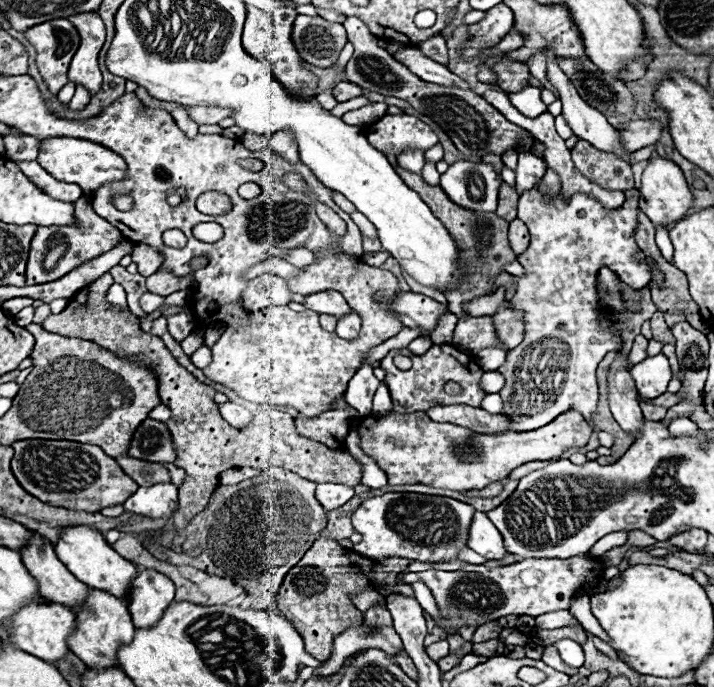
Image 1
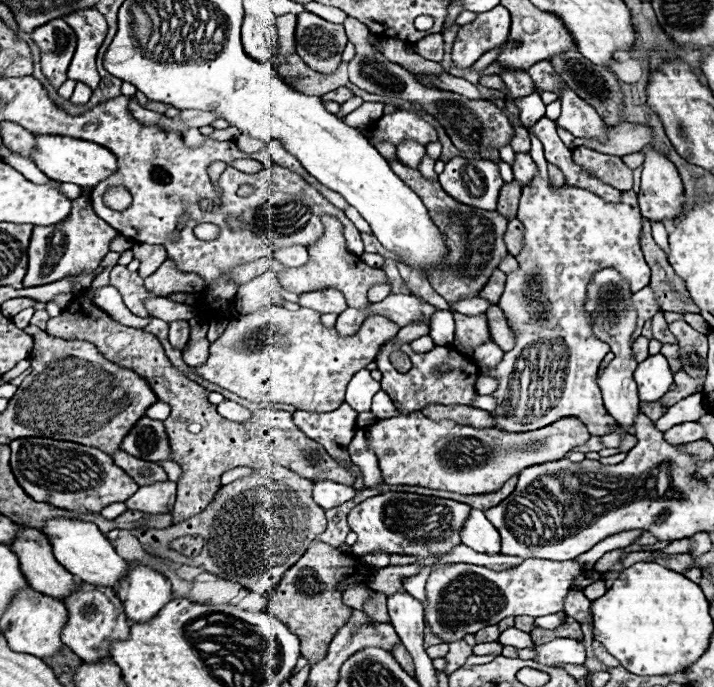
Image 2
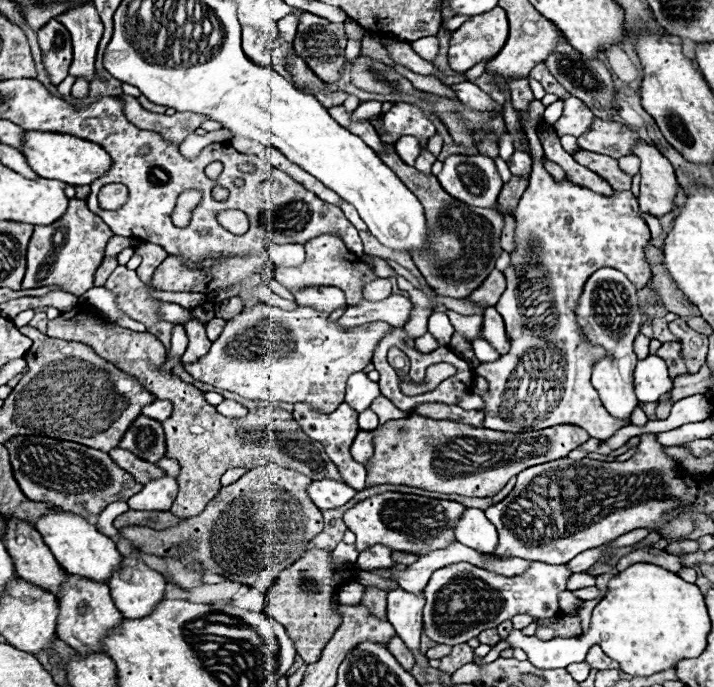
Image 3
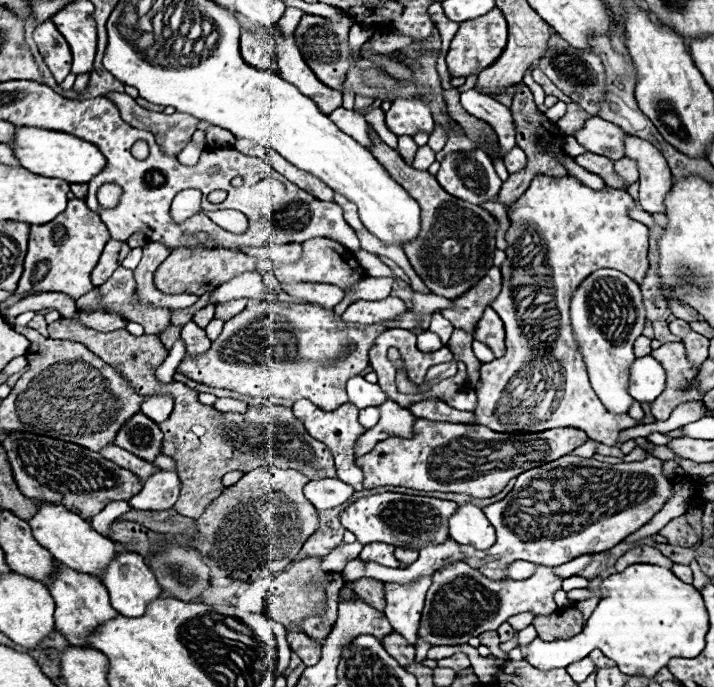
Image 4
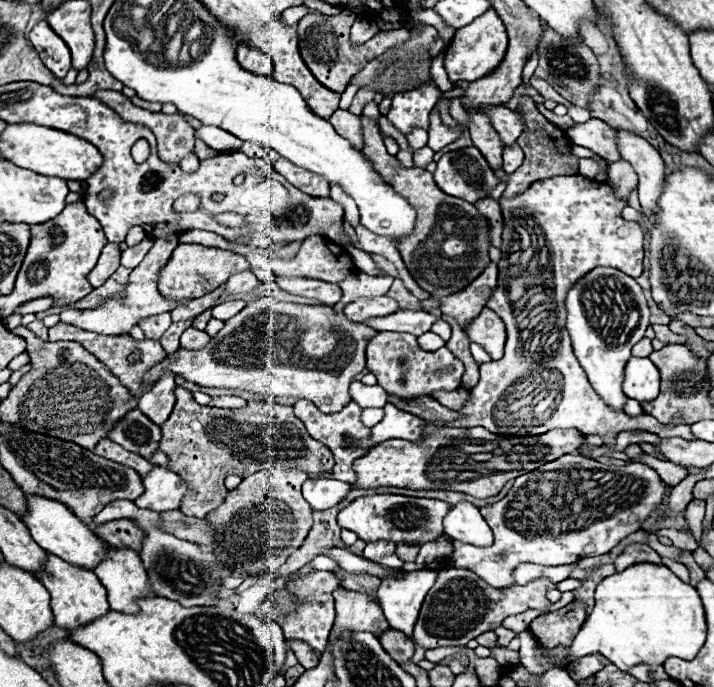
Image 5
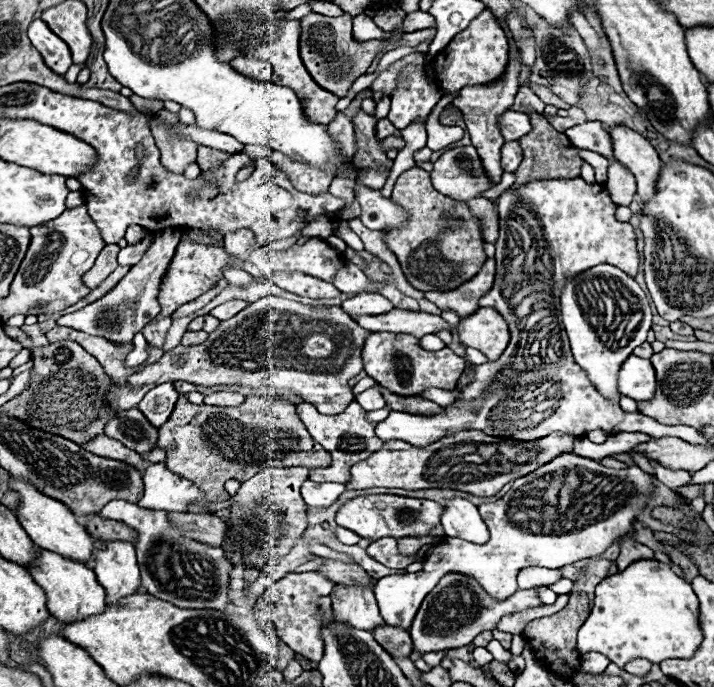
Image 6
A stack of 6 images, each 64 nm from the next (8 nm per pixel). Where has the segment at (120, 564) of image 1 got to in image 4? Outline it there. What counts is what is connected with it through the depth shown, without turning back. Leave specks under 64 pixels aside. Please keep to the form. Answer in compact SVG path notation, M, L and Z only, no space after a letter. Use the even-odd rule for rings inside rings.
M40 502L40 512L28 520L32 526L32 532L36 536L36 540L48 548L52 552L52 556L60 562L64 562L68 568L84 572L84 574L92 574L92 576L102 576L102 572L106 570L106 566L116 558L116 550L114 550L114 542L102 534L98 534L90 522L86 522L84 518L80 518L78 514L58 506L58 504L48 504L48 502Z

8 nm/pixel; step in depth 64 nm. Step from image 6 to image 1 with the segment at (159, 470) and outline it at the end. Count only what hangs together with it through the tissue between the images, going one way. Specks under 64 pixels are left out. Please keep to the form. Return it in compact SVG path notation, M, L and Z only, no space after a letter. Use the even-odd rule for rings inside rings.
M174 484L140 486L122 506L126 512L170 520L178 508L178 488Z

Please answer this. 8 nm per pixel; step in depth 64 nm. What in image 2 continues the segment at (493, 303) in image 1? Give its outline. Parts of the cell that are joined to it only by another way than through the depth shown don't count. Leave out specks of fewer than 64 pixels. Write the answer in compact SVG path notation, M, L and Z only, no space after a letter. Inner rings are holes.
M466 298L466 300L460 300L454 304L456 312L460 314L466 314L466 316L480 316L480 314L486 314L486 310L492 306L492 302L484 300L484 298Z

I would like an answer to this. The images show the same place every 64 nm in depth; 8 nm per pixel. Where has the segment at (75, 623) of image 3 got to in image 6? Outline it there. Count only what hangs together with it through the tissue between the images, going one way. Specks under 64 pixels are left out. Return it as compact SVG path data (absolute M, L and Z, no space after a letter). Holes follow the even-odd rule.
M40 550L40 556L28 570L30 570L32 578L44 588L44 592L48 596L48 610L56 620L60 620L64 624L74 624L78 620L96 616L106 610L106 590L98 584L96 574L90 568L86 568L84 564L66 560L60 554L54 554L48 550Z

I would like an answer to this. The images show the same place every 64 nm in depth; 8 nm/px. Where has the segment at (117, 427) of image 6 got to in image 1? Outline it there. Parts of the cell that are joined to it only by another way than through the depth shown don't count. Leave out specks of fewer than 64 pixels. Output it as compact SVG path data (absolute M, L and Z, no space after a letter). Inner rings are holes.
M144 420L130 442L128 456L136 456L142 460L160 460L162 464L176 460L176 450L172 444L172 434L158 420Z

